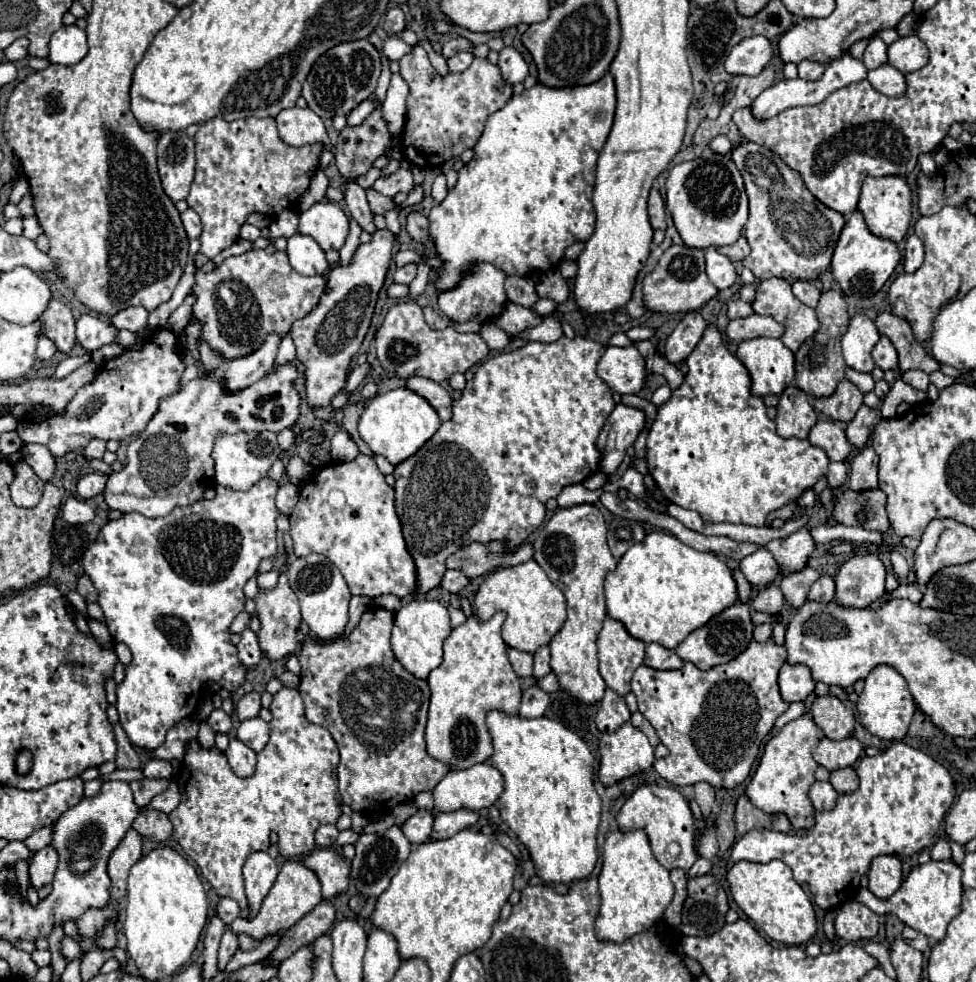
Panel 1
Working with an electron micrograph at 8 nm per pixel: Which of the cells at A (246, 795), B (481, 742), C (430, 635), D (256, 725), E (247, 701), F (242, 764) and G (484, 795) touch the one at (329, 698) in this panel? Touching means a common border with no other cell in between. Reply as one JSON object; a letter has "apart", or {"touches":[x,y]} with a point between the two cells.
{"A":{"touches":[332,738]},"B":{"touches":[424,729]},"C":{"touches":[396,657]},"D":"apart","E":"apart","F":"apart","G":{"touches":[441,780]}}

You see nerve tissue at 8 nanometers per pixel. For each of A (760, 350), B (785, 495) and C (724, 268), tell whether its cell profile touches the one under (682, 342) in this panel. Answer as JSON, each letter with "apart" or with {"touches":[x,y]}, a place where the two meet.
{"A":"apart","B":{"touches":[697,342]},"C":"apart"}

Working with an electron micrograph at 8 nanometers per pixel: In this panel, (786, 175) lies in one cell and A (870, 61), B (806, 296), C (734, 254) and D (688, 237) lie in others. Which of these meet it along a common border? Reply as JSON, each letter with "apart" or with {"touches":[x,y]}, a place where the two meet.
{"A":"apart","B":{"touches":[805,279]},"C":{"touches":[749,245]},"D":{"touches":[744,188]}}

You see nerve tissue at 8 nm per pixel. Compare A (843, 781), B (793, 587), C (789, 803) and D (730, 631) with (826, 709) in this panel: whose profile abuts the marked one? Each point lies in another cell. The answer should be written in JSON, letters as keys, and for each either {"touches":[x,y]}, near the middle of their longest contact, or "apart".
{"A":"apart","B":"apart","C":{"touches":[816,724]},"D":"apart"}

